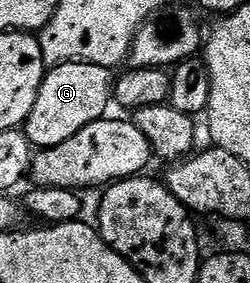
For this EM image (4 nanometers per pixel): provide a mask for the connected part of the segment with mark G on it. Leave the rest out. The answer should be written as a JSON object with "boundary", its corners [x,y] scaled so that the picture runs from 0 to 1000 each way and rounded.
{"boundary":[[[272,216],[248,230],[208,233],[184,254],[172,293],[156,307],[156,336],[140,350],[140,378],[124,378],[124,406],[104,420],[92,463],[108,491],[132,509],[136,530],[160,534],[236,519],[236,505],[268,505],[284,477],[316,477],[332,449],[408,424],[436,385],[436,357],[460,343],[460,258],[432,230],[368,230],[344,216]]]}

